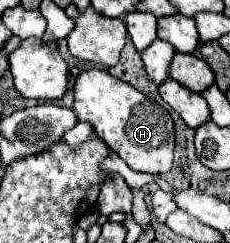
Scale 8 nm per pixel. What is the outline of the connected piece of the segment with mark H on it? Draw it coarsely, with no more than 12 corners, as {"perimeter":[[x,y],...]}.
{"perimeter":[[101,69],[73,111],[133,171],[173,165],[165,107]]}

